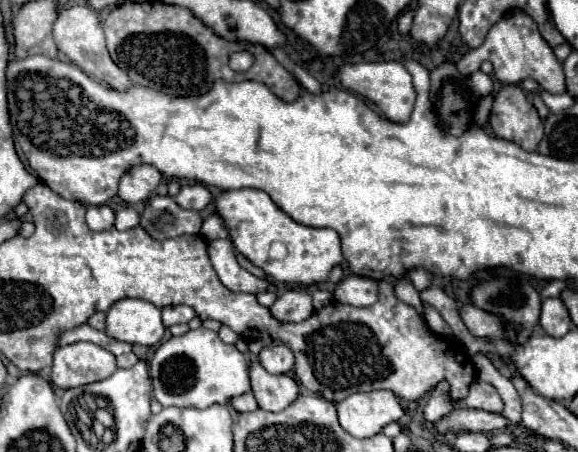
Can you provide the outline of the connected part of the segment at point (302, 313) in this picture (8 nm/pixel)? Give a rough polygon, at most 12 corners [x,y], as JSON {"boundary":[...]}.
{"boundary":[[287,291],[271,307],[281,323],[301,323],[313,313],[307,291]]}

